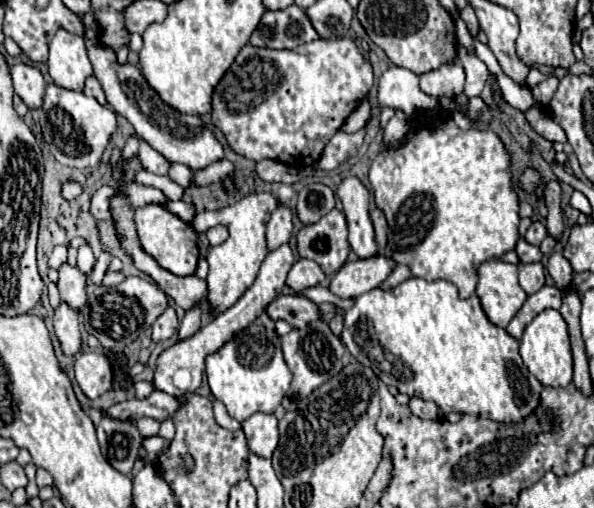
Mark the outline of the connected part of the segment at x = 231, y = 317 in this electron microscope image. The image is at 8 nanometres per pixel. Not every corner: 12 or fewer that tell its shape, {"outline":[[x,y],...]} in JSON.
{"outline":[[288,244],[244,296],[156,360],[154,388],[194,392],[204,360],[254,322],[286,284]]}

